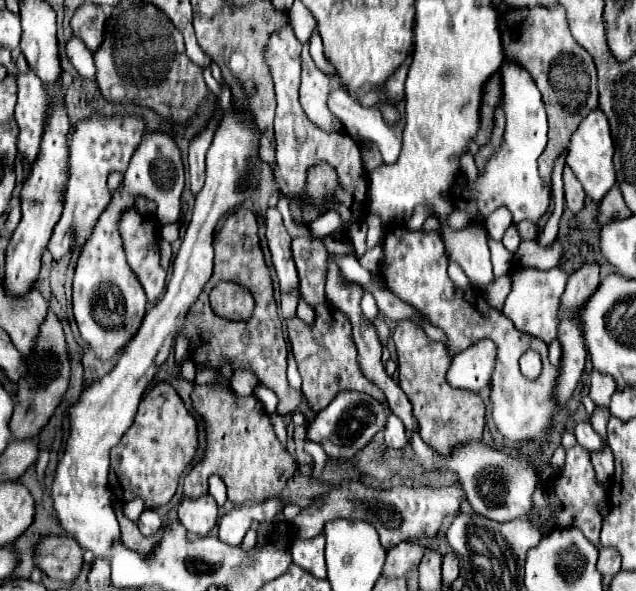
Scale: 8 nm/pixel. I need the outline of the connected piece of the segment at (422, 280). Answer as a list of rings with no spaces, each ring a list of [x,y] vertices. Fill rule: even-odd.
[[[401,222],[393,226],[389,224],[387,228],[391,230],[383,238],[383,260],[379,270],[385,280],[385,286],[405,304],[421,312],[433,326],[445,332],[445,346],[451,358],[483,338],[495,342],[497,358],[493,376],[489,380],[491,418],[495,422],[495,428],[501,436],[513,442],[533,440],[543,448],[549,442],[549,430],[553,418],[559,412],[559,404],[555,400],[557,368],[549,364],[547,344],[533,336],[523,336],[523,332],[517,332],[511,320],[507,320],[499,310],[491,308],[485,300],[485,294],[481,294],[479,290],[463,290],[451,282],[451,278],[447,276],[447,252],[437,230],[409,230]],[[527,350],[537,350],[541,354],[543,372],[537,380],[527,380],[519,370],[519,358]]]

